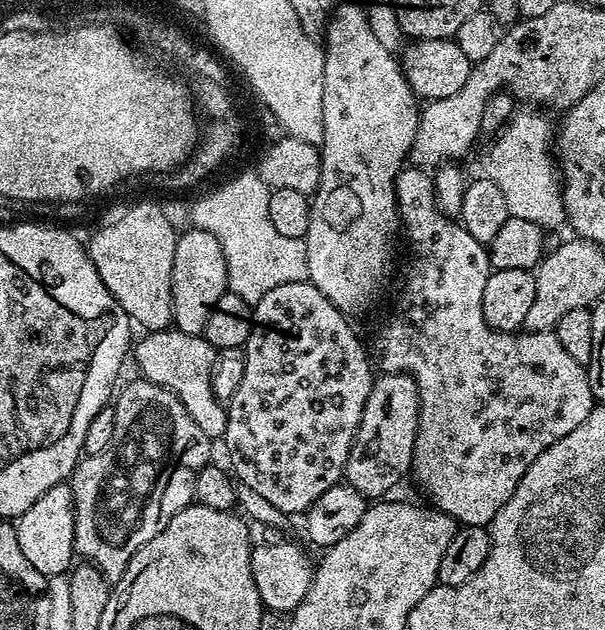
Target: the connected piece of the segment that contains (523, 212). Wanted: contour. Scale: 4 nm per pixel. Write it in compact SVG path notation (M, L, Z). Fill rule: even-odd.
M522 108L511 115L487 148L482 166L486 169L485 177L500 188L512 218L532 220L532 224L549 228L566 222L566 209L562 203L560 171L552 153L552 122L550 126L549 120L534 110L537 109Z

